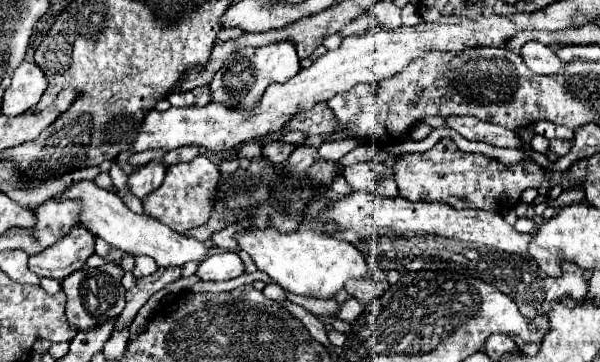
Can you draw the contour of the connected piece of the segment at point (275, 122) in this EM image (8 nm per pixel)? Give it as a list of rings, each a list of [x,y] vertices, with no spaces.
[[[441,17],[433,23],[419,23],[415,27],[397,27],[383,31],[379,27],[367,29],[359,37],[347,37],[341,41],[341,45],[335,51],[327,51],[317,61],[313,61],[311,67],[301,69],[295,77],[281,83],[271,83],[267,91],[261,97],[261,103],[251,111],[237,111],[229,109],[219,103],[209,103],[205,107],[171,107],[165,113],[159,113],[157,109],[151,109],[145,115],[145,121],[141,125],[141,131],[135,139],[135,145],[131,145],[133,151],[145,151],[145,149],[157,149],[163,147],[167,151],[183,147],[183,145],[203,145],[211,153],[221,153],[225,149],[237,147],[245,141],[251,141],[255,137],[263,137],[267,133],[275,133],[283,127],[283,123],[303,111],[311,109],[319,101],[327,101],[331,95],[343,93],[357,83],[373,83],[383,81],[399,73],[403,67],[409,65],[409,61],[421,57],[427,51],[463,51],[469,47],[507,47],[507,41],[523,31],[521,27],[501,21],[501,19],[489,19],[475,23],[469,17]]]

